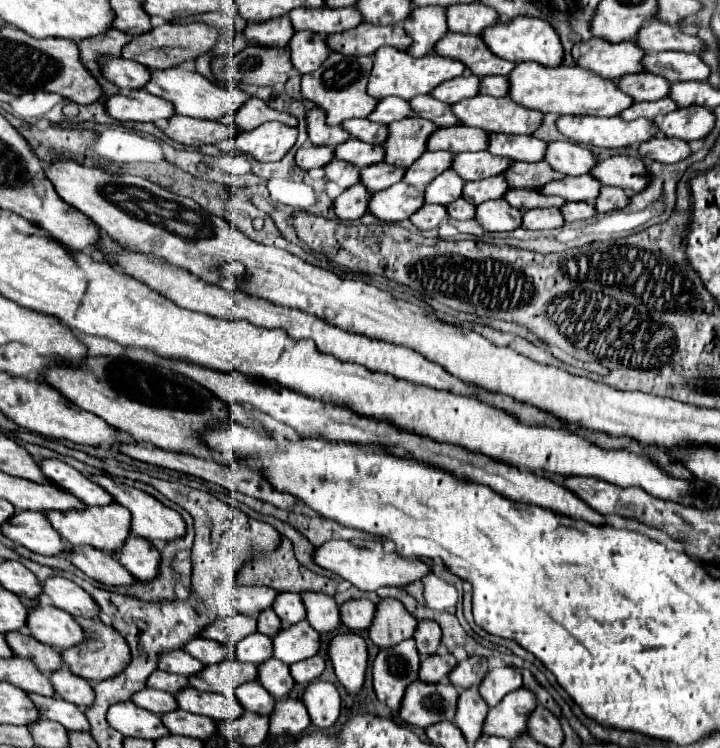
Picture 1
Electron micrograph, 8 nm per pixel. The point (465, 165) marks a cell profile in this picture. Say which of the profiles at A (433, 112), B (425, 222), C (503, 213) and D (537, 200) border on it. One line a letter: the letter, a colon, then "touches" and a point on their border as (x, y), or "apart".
A: apart
B: apart
C: apart
D: apart

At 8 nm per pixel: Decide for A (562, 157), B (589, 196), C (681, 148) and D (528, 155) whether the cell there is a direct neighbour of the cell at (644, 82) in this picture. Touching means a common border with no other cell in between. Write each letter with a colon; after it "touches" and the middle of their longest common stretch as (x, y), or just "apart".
A: apart
B: apart
C: apart
D: apart

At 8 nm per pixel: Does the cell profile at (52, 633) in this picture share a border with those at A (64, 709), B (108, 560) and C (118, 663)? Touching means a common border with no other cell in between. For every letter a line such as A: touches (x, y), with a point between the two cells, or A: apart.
A: apart
B: apart
C: touches (83, 640)

